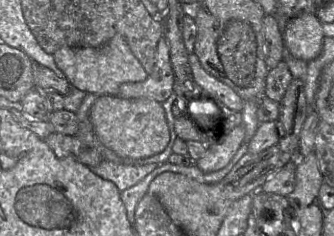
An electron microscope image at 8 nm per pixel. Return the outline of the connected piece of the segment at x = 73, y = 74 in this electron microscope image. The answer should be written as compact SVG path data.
M120 34L114 35L108 43L99 48L61 47L53 53L53 58L71 86L86 93L116 96L121 84L141 82L148 76Z

